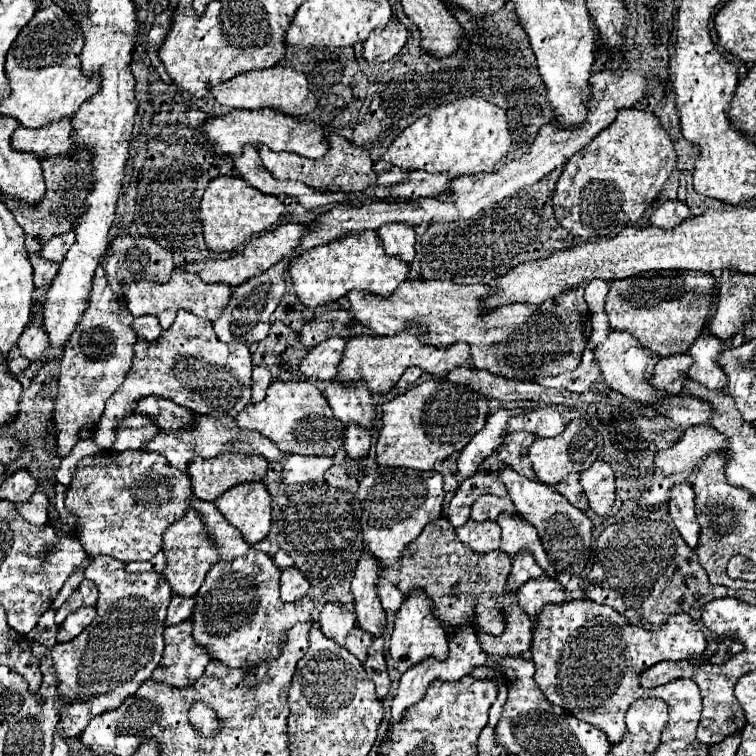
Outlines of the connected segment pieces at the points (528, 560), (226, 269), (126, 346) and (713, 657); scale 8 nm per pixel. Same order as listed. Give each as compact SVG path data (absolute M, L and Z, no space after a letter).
M520 551L520 555L514 557L512 561L512 573L508 577L508 589L514 593L522 583L534 579L534 577L542 577L544 569L534 563L532 555L528 555L528 551Z
M286 223L286 225L280 225L272 231L266 231L262 233L260 237L252 239L242 253L226 259L226 261L198 261L198 263L188 263L184 265L184 269L188 273L194 273L198 275L202 281L206 283L226 283L226 285L240 285L244 281L248 281L250 277L254 275L260 275L264 271L268 271L272 265L276 265L280 259L284 257L294 257L298 247L300 247L300 239L306 235L308 227L306 225L300 225L300 223Z
M98 267L88 309L84 311L80 325L72 333L72 339L66 345L60 361L58 395L54 403L54 421L58 427L56 453L60 455L60 459L70 455L72 447L80 441L82 429L92 429L92 425L100 421L104 403L122 385L126 373L130 371L136 343L132 319L134 317L128 311L124 297L116 295L108 287L104 271Z
M704 627L702 631L704 631L706 641L708 641L710 645L708 645L706 655L698 657L698 661L710 661L710 663L720 665L720 663L724 663L726 659L734 657L736 653L744 651L744 645L742 645L738 639L732 639L730 635L716 635L716 633L712 633L708 627Z

